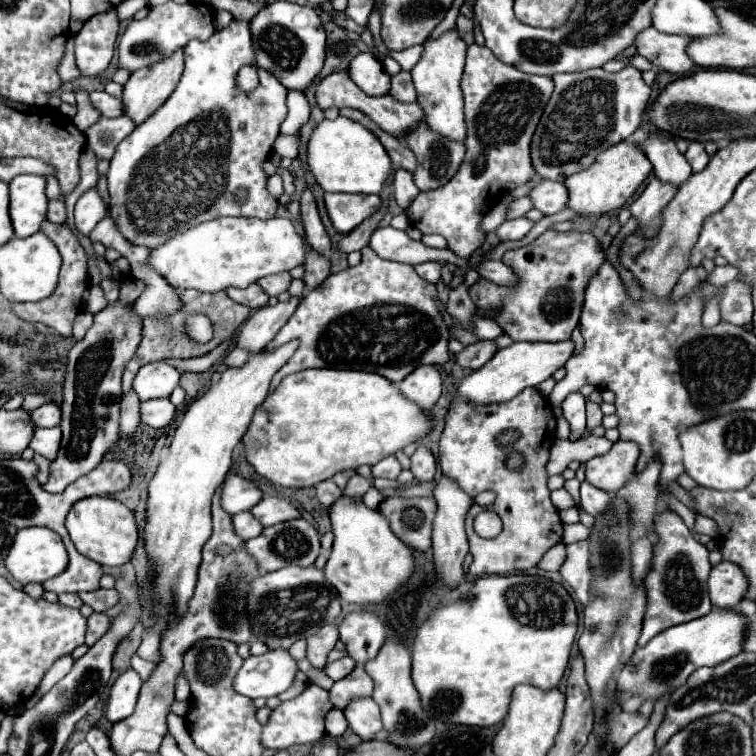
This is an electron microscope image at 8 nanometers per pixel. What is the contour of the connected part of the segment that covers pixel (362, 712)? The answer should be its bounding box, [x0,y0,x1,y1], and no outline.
[343,697,381,741]

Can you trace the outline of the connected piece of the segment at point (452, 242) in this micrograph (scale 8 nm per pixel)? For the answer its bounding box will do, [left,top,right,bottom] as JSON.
[405,43,553,259]

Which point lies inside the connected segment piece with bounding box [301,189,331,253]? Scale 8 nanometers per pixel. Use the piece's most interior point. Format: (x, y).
(315, 235)

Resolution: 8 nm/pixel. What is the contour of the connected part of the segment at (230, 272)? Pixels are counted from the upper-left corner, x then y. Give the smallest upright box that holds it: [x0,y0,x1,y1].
[147,217,305,293]

